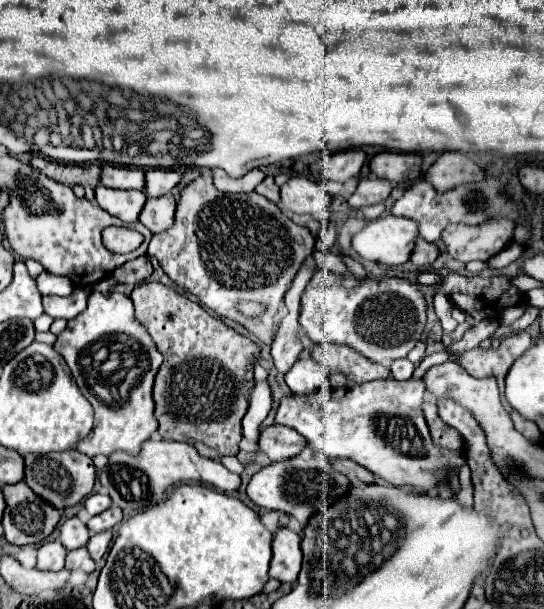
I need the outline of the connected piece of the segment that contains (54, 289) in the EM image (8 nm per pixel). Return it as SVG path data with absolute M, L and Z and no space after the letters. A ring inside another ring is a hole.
M43 272L39 274L37 278L37 284L39 284L39 292L43 296L69 296L73 292L73 286L71 286L71 280L63 278L63 276L55 276L55 274L49 274L49 272Z

